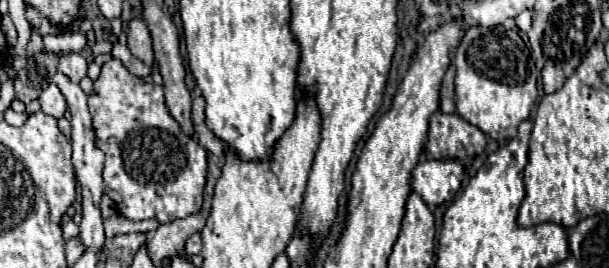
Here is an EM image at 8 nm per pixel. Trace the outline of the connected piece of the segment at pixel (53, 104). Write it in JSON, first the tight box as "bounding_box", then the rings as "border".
{"bounding_box":[40,84,66,118],"border":[[[50,84],[46,90],[42,90],[40,98],[40,108],[44,114],[50,114],[54,118],[62,118],[64,112],[66,112],[66,102],[64,102],[64,96],[60,94],[58,86],[56,84]]]}

